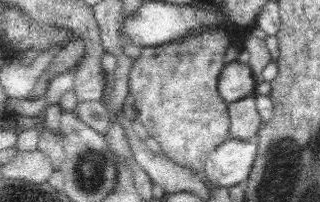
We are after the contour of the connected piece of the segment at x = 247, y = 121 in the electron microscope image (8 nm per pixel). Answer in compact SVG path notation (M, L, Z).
M250 95L236 102L227 103L230 119L229 136L245 141L257 134L262 124L256 110L256 99Z

